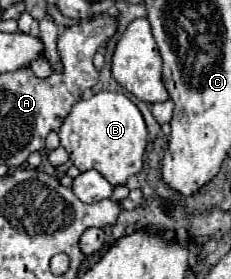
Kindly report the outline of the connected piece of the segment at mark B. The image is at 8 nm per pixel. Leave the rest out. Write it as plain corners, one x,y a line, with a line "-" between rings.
98,92
88,100
80,100
72,108
58,136
62,148
66,148
72,164
80,172
94,168
112,186
120,186
126,184
130,176
136,176
140,172
148,130
140,110
128,96
120,92

